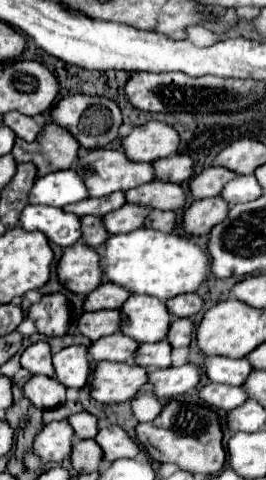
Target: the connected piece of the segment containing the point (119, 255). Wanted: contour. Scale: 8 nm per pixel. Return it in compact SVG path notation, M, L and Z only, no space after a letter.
M144 227L130 233L110 235L104 245L100 245L98 253L106 281L122 285L130 293L152 295L160 301L168 301L170 297L196 291L210 271L208 253L200 249L190 237L160 233Z

